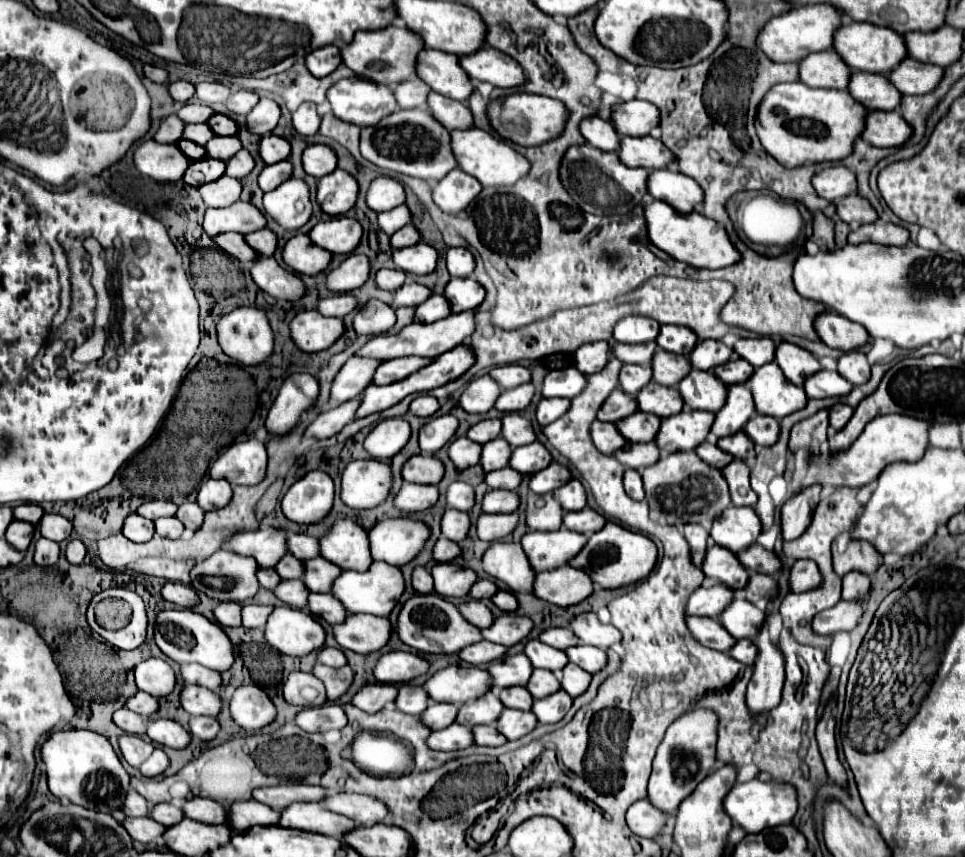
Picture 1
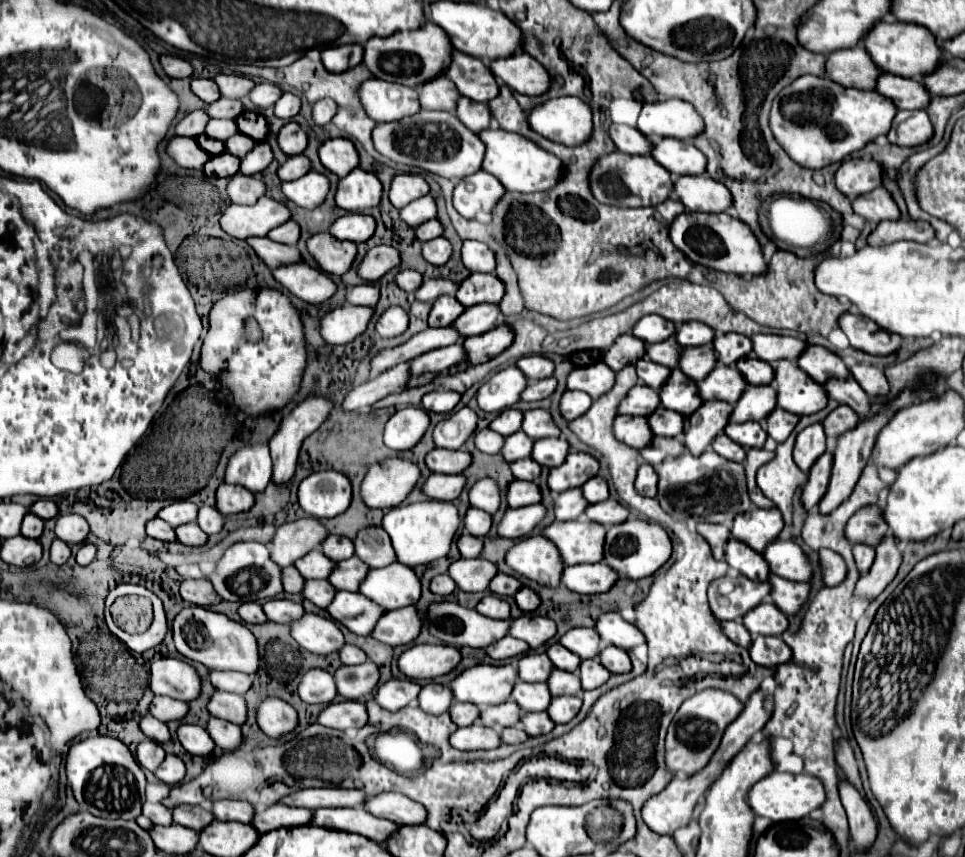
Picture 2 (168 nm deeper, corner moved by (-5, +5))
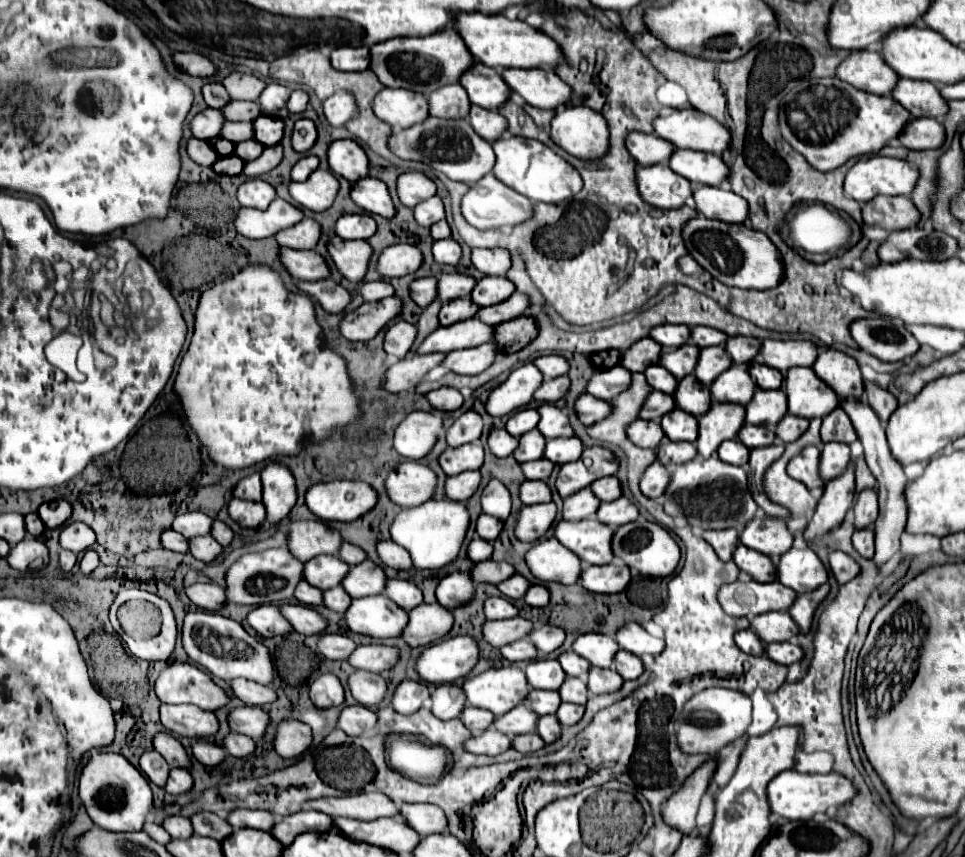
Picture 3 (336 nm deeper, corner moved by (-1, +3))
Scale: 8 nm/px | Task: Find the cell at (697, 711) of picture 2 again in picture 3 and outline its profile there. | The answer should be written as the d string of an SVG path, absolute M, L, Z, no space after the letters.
M705 688L695 694L679 714L677 744L685 754L717 754L725 744L745 736L751 724L751 700L747 694L727 688Z

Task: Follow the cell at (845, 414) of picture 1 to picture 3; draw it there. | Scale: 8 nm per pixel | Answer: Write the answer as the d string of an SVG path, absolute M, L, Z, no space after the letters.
M835 408L831 414L823 418L821 440L823 442L843 442L843 444L851 444L853 440L857 440L851 420L843 408Z

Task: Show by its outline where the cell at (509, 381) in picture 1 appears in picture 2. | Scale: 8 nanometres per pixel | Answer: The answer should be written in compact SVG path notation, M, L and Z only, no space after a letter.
M525 356L525 358L521 358L517 362L517 366L531 380L549 378L549 376L553 376L553 370L555 370L555 364L549 358L545 358L545 356Z

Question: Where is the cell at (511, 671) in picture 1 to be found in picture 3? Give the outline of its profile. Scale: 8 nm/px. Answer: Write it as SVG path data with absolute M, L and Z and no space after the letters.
M531 660L525 670L531 688L557 690L565 680L565 672L557 660Z

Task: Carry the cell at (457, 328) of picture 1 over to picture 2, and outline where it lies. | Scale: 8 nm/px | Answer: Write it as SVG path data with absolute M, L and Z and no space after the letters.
M477 304L465 308L465 312L455 320L453 328L459 330L461 336L477 336L491 330L501 320L499 304Z

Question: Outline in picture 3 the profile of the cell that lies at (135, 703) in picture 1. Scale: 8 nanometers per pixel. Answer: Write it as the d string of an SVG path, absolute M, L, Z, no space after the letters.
M161 704L161 724L175 734L187 738L207 738L217 732L217 718L197 706L171 706Z

